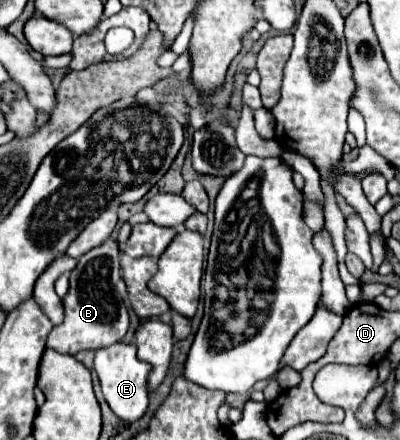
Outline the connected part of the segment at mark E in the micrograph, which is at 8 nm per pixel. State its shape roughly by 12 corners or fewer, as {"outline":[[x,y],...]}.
{"outline":[[133,343],[95,351],[95,373],[113,413],[145,415],[149,365]]}

